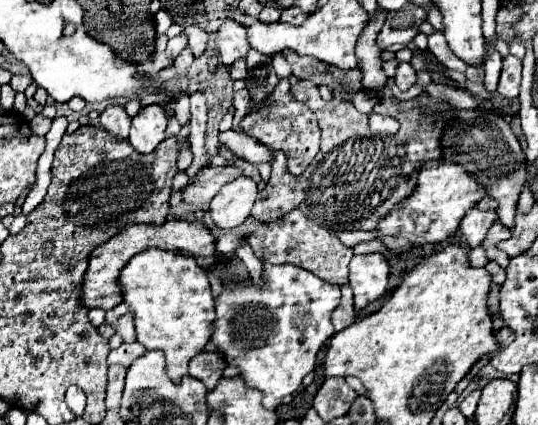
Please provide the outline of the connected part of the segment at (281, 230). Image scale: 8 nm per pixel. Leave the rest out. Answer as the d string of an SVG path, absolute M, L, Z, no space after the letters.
M299 209L285 213L281 219L273 223L257 225L255 231L247 235L247 243L257 255L257 259L261 259L263 263L295 263L317 273L321 279L329 283L335 285L347 283L347 275L349 275L347 265L349 259L353 257L349 255L349 247L343 245L331 231L307 219Z

